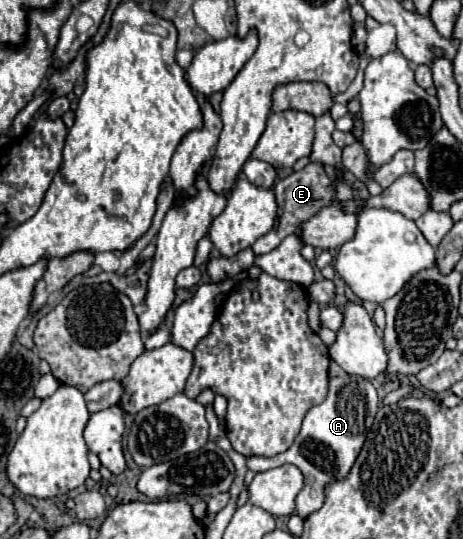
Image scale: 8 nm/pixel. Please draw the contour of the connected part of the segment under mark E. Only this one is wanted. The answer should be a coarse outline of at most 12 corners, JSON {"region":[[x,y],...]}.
{"region":[[320,163],[272,187],[278,225],[252,251],[268,253],[300,223],[332,203],[332,179]]}

